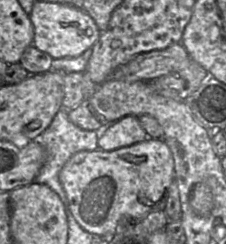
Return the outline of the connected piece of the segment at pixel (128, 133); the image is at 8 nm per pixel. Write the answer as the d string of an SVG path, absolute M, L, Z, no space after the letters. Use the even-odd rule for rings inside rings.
M128 115L108 125L100 132L98 149L112 151L145 141L149 136L137 116Z

